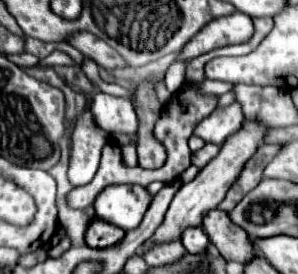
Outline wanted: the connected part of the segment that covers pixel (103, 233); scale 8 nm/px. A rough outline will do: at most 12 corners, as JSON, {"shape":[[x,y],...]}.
{"shape":[[99,219],[85,233],[93,249],[113,247],[125,231]]}

